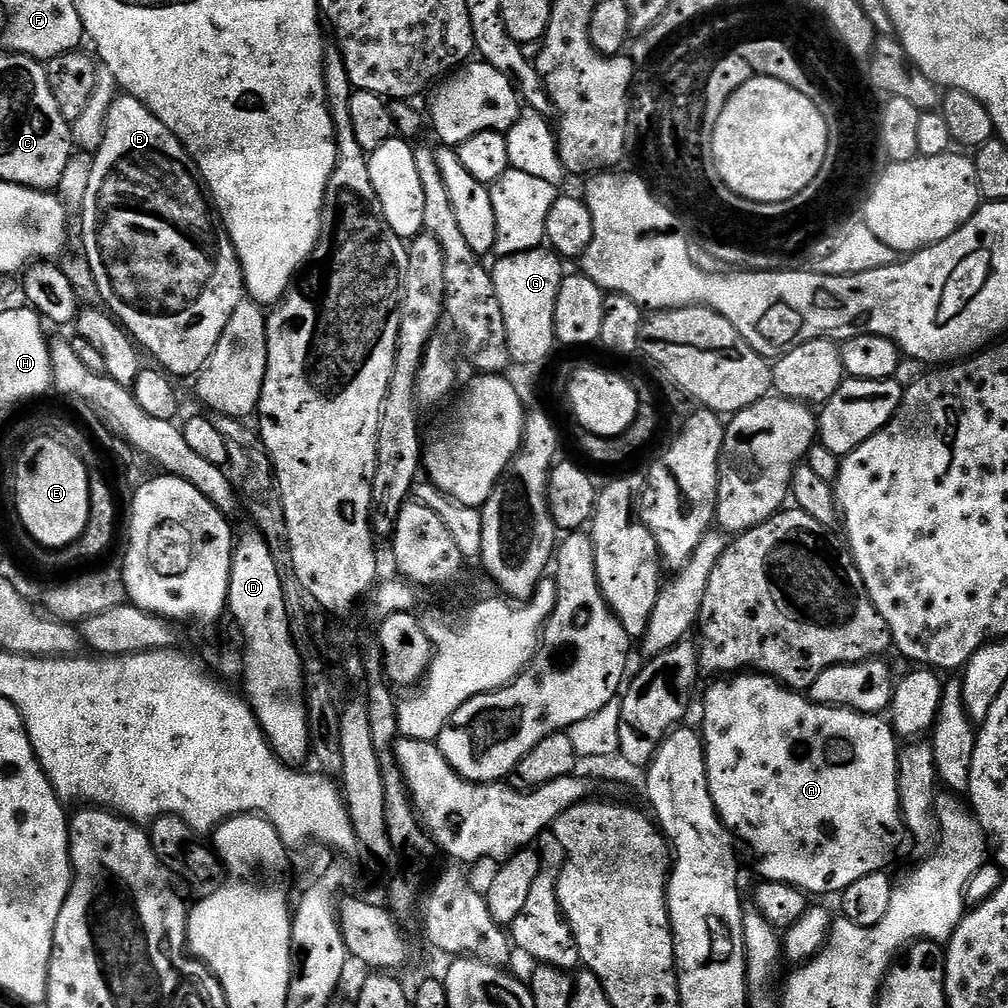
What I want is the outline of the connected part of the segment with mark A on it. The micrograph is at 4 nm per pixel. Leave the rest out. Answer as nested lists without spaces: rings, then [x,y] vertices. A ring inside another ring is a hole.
[[[732,674],[727,678],[716,678],[712,685],[708,688],[708,693],[704,696],[704,728],[702,727],[702,739],[704,741],[704,757],[706,758],[706,770],[708,771],[708,785],[710,786],[710,794],[712,801],[716,807],[716,815],[723,822],[724,827],[737,841],[740,840],[756,855],[756,868],[761,872],[765,881],[774,883],[788,884],[790,887],[798,888],[805,894],[813,896],[824,896],[827,892],[839,894],[846,891],[851,884],[858,882],[858,878],[866,878],[866,874],[874,874],[875,872],[887,869],[889,866],[888,859],[896,852],[896,835],[902,832],[902,817],[900,815],[900,803],[898,802],[898,737],[892,731],[891,723],[887,719],[881,718],[876,714],[865,714],[863,712],[853,712],[851,708],[831,708],[828,704],[814,704],[807,695],[801,694],[799,691],[791,688],[785,688],[778,680],[772,679],[770,676],[763,674]]]

